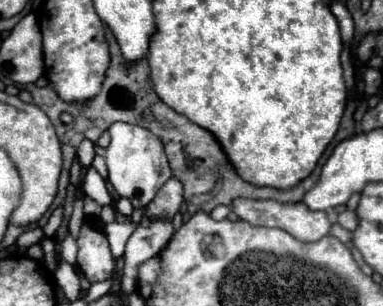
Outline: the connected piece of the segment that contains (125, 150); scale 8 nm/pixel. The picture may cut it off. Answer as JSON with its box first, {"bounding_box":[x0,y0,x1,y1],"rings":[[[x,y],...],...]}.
{"bounding_box":[107,123,171,207],"rings":[[[113,123],[109,127],[111,143],[107,147],[107,169],[109,183],[121,197],[127,197],[133,207],[145,207],[151,203],[161,185],[171,177],[171,167],[163,151],[163,143],[151,131],[131,125],[131,123]]]}

